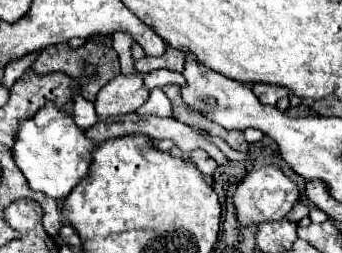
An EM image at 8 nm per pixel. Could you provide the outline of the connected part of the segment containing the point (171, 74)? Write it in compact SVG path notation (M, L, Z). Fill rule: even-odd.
M157 69L144 74L144 85L149 91L155 87L162 88L167 84L184 86L186 81L181 73L167 69Z

